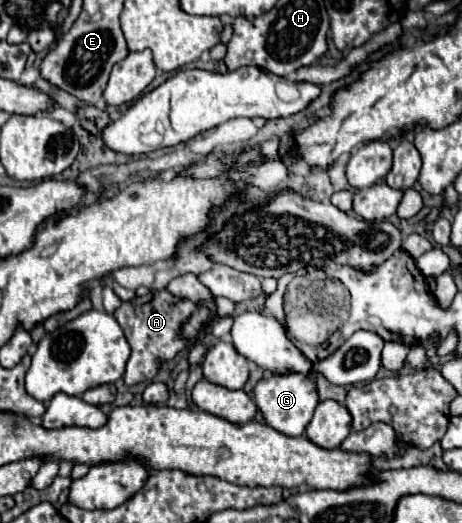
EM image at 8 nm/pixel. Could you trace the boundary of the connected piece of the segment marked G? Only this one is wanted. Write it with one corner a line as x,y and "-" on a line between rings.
296,373
296,375
270,375
264,377
262,381
258,381
258,385
254,387
254,403
258,405
258,409
264,415
264,421
288,435
288,437
298,437
306,431
314,409
318,405
318,393
316,393
316,383
314,383
314,373

